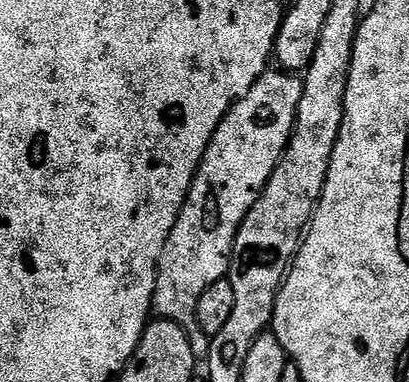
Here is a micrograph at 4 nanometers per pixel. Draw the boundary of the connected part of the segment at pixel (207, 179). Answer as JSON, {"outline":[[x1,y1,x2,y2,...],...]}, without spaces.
{"outline":[[267,70,252,86,252,90,248,90,244,99,235,102,220,122,216,134,212,134,212,142,208,142,208,150,194,175,190,193,180,210,180,218,176,218,176,226,172,226,168,242,164,242,164,250,158,259,158,281,154,287,152,308,161,319,171,320,186,329,195,361,202,362,209,357,211,342,211,337,202,333,196,322,196,302,200,294,212,286,212,282,227,279,234,239,248,210,252,210,260,198,268,178,272,178,282,152,290,141,301,93,302,80,297,75,285,70]]}

